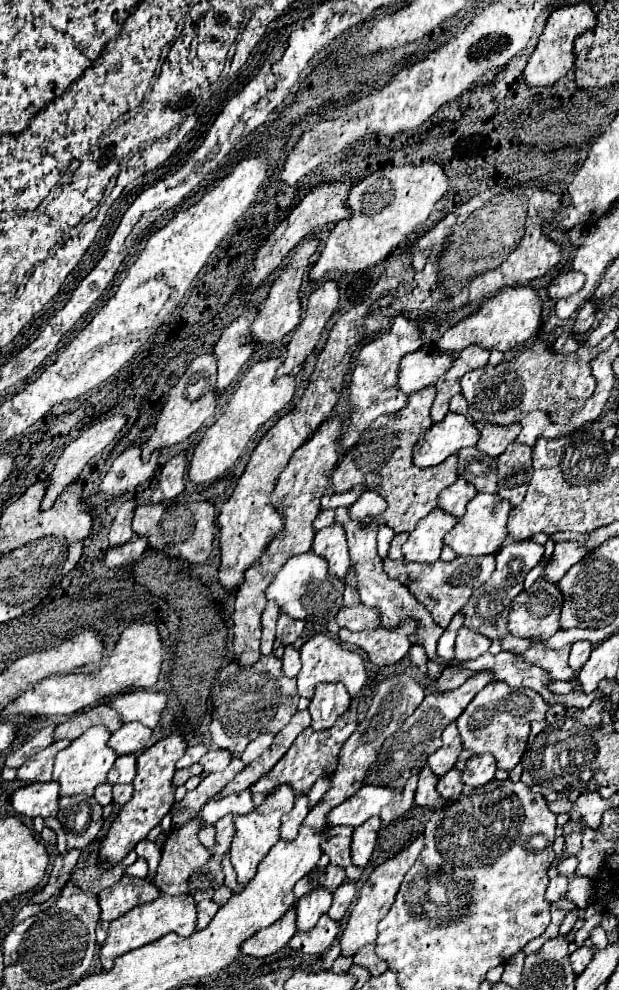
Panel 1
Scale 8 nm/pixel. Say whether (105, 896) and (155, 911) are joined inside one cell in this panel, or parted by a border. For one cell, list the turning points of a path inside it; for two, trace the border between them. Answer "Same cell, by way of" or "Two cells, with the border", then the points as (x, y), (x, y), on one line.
Two cells, with the border (107, 931), (110, 922), (127, 914), (132, 908), (140, 906), (140, 904), (153, 902), (161, 893)

